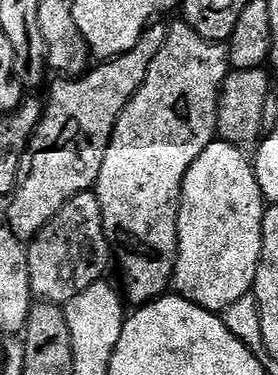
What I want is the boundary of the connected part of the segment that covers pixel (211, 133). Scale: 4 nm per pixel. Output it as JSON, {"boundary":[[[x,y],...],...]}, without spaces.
{"boundary":[[[176,19],[176,22],[171,22],[168,25],[166,43],[162,43],[162,51],[158,51],[158,55],[154,55],[154,59],[150,63],[150,71],[146,75],[142,87],[130,99],[130,103],[122,111],[122,115],[114,127],[112,138],[106,147],[106,159],[102,159],[102,171],[98,171],[94,192],[98,203],[101,204],[105,235],[114,246],[115,264],[120,264],[120,273],[124,276],[122,293],[129,306],[139,307],[156,300],[158,297],[165,296],[172,285],[172,276],[176,270],[176,260],[178,259],[178,211],[180,210],[182,183],[186,179],[186,171],[190,171],[194,159],[198,159],[198,155],[202,155],[202,151],[206,151],[208,144],[217,136],[216,109],[220,106],[220,88],[224,86],[224,80],[227,79],[229,72],[230,62],[227,44],[202,39],[202,35],[198,35],[198,31],[194,31],[194,27],[190,27],[183,19]]]}

